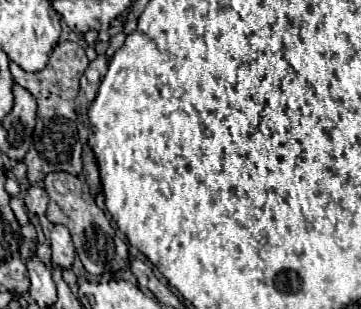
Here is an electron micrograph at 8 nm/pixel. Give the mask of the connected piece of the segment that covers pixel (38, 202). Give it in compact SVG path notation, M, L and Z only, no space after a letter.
M41 183L31 185L29 191L27 191L27 195L25 195L25 205L27 205L27 209L29 209L31 213L35 213L35 215L41 217L41 215L45 215L45 211L47 211L47 203L49 203L49 197L47 197L43 185L41 185Z

